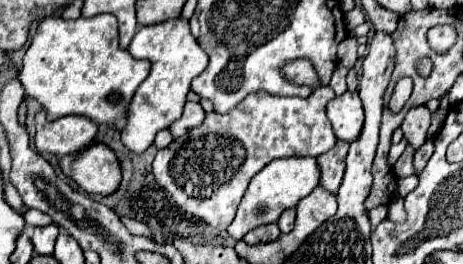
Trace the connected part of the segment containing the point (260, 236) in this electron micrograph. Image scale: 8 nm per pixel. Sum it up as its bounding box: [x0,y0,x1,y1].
[244,223,280,245]

